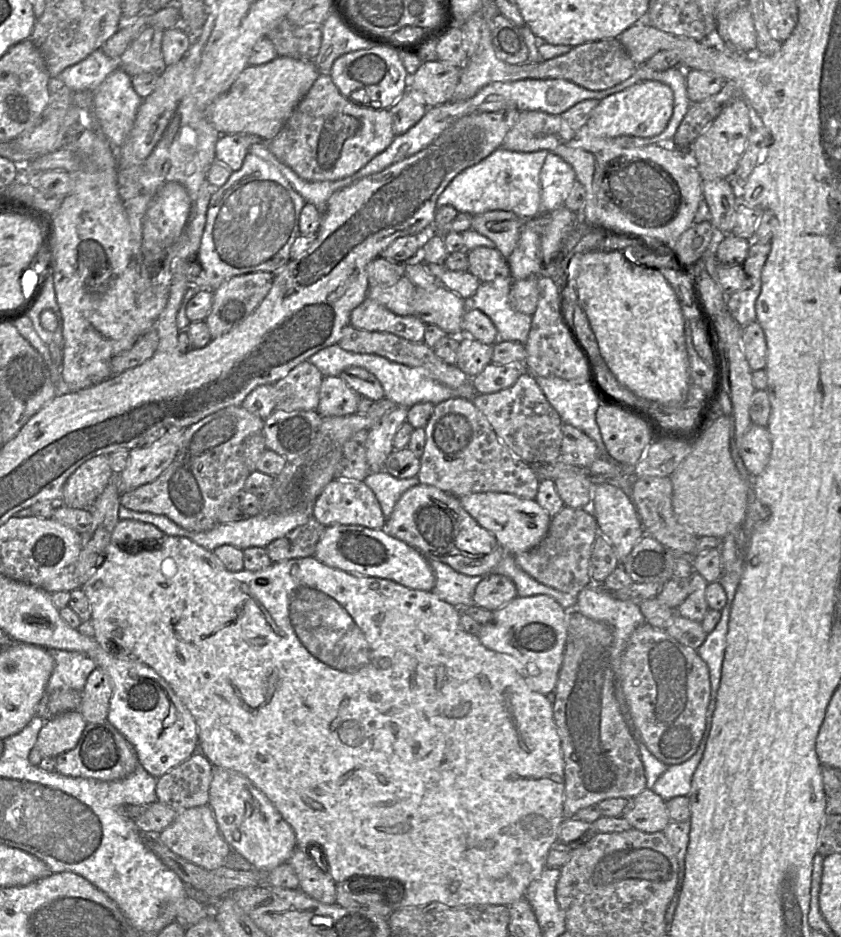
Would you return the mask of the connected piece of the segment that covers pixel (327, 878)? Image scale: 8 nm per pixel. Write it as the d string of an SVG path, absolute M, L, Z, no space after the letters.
M315 847L307 852L296 848L286 863L294 869L300 890L321 903L336 903L336 882L323 853L315 851Z

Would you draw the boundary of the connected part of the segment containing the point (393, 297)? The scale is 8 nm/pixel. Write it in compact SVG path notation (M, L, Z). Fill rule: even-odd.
M405 276L392 286L370 285L367 297L400 316L412 316L417 287Z

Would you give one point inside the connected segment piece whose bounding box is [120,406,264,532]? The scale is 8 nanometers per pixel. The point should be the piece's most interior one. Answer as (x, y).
(208, 470)

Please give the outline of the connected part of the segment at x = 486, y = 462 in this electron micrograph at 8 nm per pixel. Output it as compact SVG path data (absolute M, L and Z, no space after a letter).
M450 398L438 403L434 406L424 430L425 446L417 474L420 484L434 486L457 498L473 493L497 492L513 494L524 499L535 499L540 481L535 473L535 465L530 465L515 456L500 441L491 424L471 400Z

